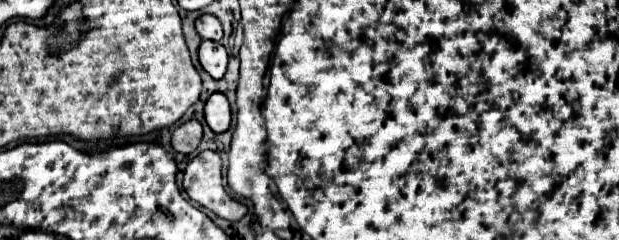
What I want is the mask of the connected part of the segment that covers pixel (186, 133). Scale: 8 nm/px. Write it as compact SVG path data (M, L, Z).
M189 120L185 124L181 124L175 132L173 132L173 148L181 154L191 154L199 142L201 142L201 136L203 136L203 128L197 120Z

